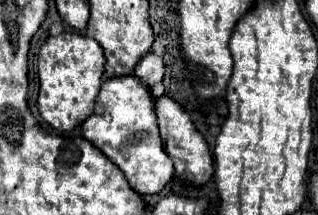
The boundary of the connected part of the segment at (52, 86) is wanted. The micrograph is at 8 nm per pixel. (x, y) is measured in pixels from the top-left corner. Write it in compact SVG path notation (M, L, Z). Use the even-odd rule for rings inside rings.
M63 32L59 36L47 38L39 50L39 96L37 110L41 118L59 132L71 132L87 116L91 116L97 92L103 84L105 56L99 44L79 32Z

